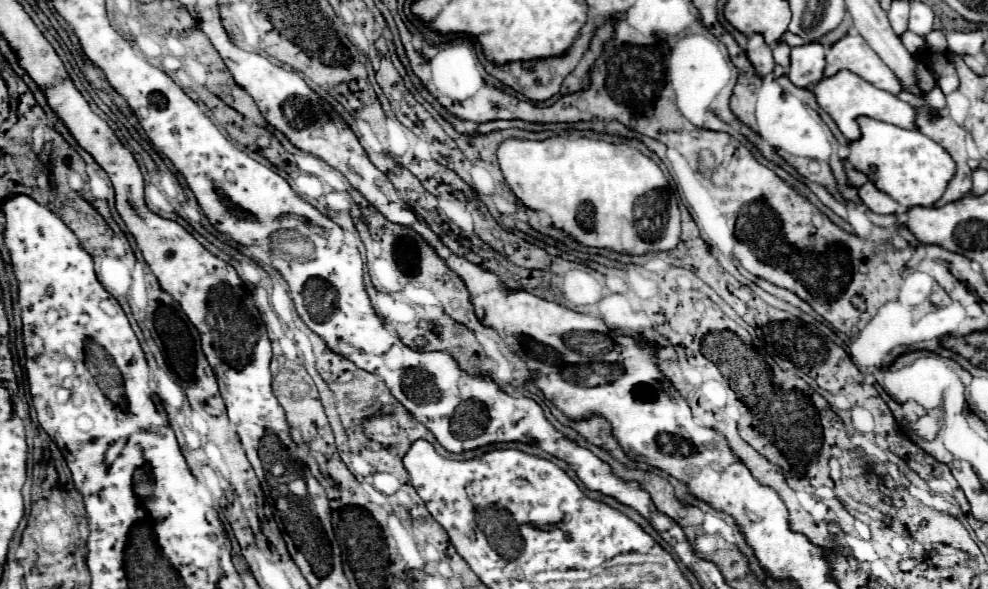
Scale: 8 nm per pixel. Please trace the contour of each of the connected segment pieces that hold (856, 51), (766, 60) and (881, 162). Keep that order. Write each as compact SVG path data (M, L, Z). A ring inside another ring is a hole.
M848 34L828 48L824 77L834 76L840 70L850 70L890 94L900 94L904 90L896 74L858 34Z
M752 34L748 36L748 48L746 48L746 54L750 58L750 62L754 64L756 72L760 76L766 76L774 70L776 62L774 62L774 56L772 56L772 48L766 44L764 36L762 34Z
M858 118L862 128L862 138L850 144L848 162L868 174L874 184L886 194L890 194L904 208L912 206L932 206L946 192L950 180L956 174L956 162L952 156L934 140L924 136L920 130L904 130L888 122Z

